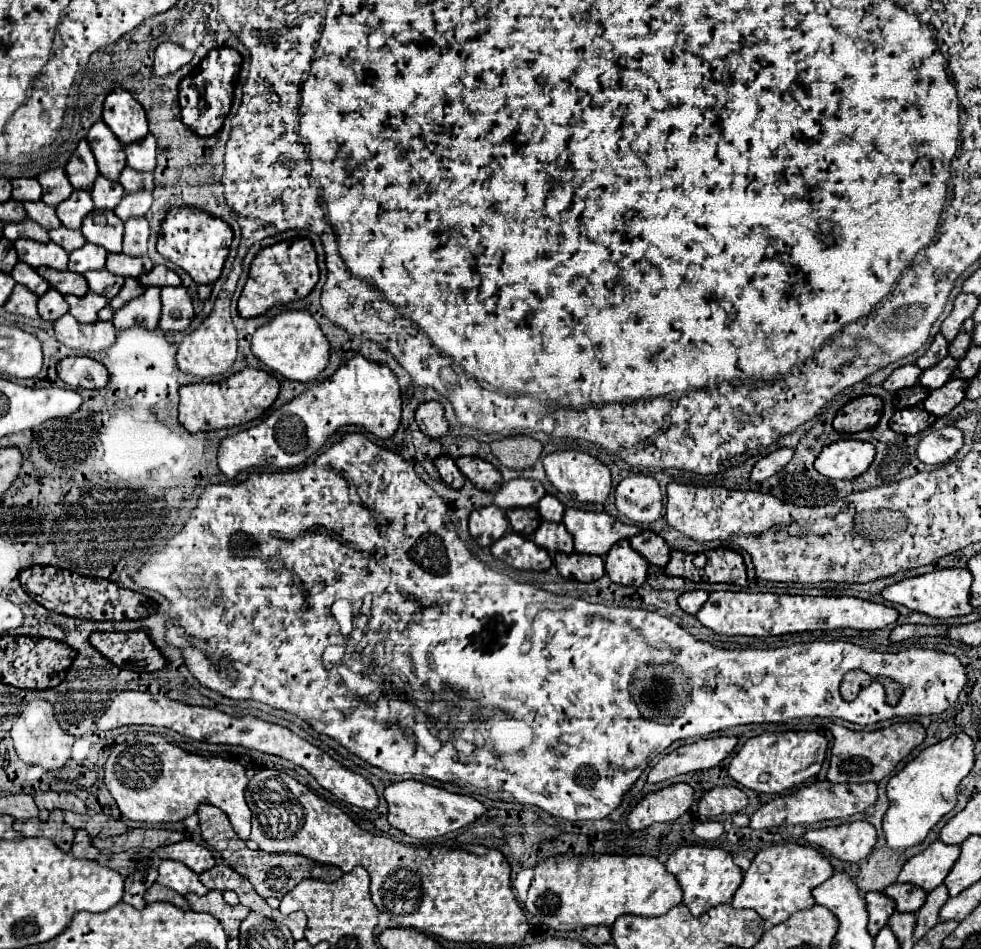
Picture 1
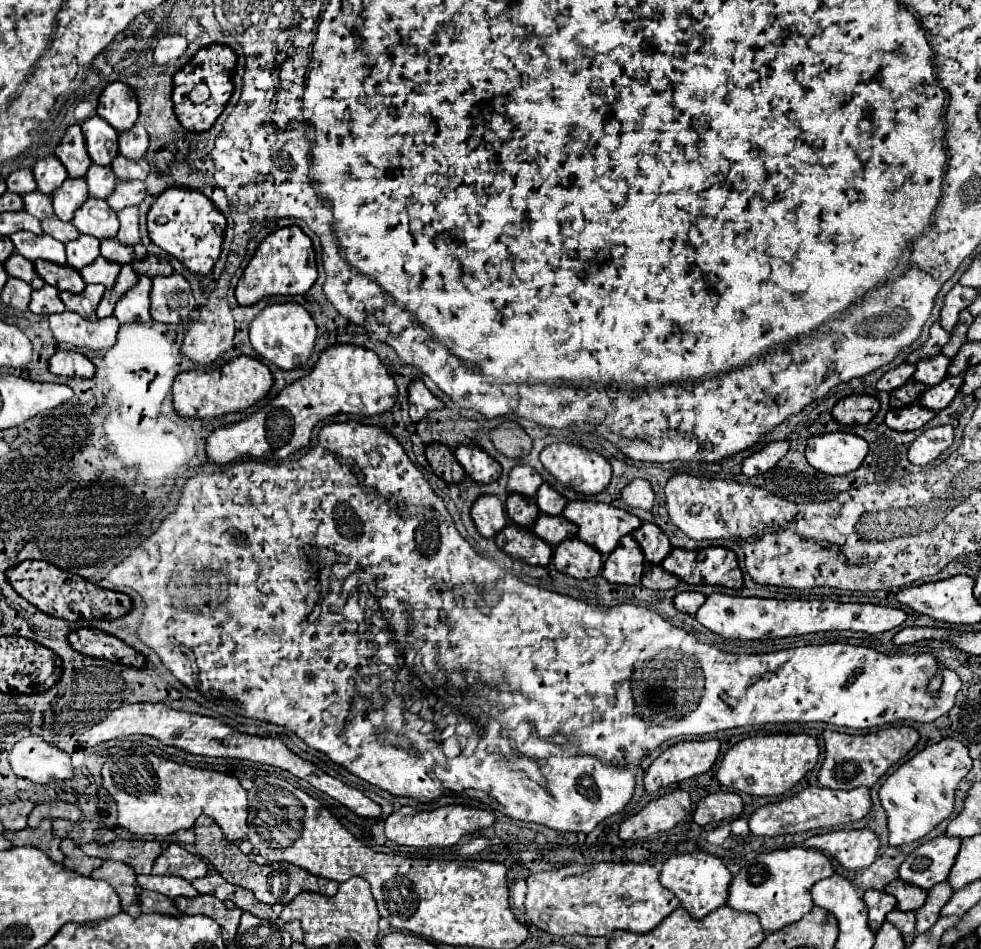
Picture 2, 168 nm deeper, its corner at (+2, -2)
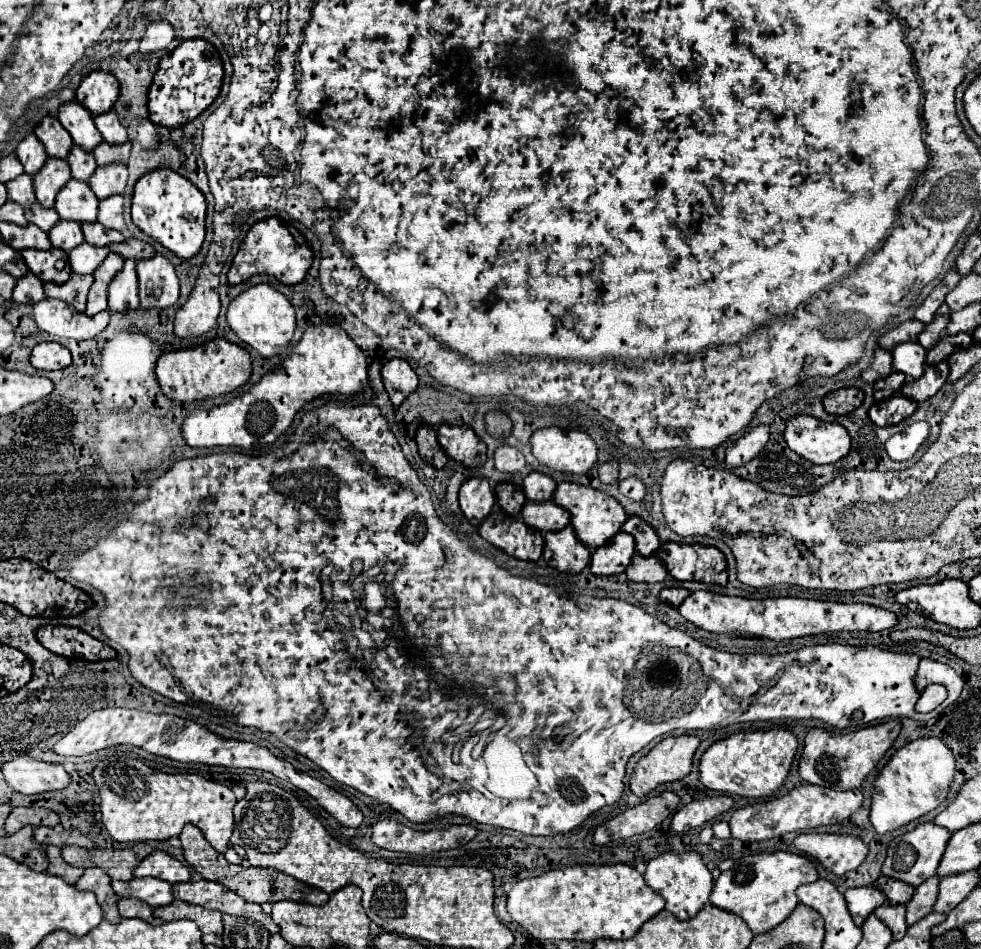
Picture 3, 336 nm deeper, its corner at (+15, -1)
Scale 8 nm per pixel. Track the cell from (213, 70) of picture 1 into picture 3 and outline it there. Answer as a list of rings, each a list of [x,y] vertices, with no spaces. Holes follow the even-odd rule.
[[[184,40],[174,52],[166,54],[160,62],[154,82],[148,92],[150,120],[160,126],[178,128],[200,116],[220,94],[222,86],[222,60],[218,50],[206,40]]]

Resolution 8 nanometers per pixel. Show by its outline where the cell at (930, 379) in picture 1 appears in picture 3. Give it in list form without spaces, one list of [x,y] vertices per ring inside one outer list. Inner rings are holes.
[[[904,342],[892,350],[892,366],[896,372],[902,372],[908,380],[920,378],[926,368],[926,348],[918,342]]]

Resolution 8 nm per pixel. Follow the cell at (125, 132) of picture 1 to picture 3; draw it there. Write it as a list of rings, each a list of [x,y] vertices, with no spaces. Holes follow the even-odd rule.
[[[92,72],[82,80],[76,90],[76,100],[90,110],[94,116],[108,112],[120,96],[120,84],[112,74],[106,72]]]

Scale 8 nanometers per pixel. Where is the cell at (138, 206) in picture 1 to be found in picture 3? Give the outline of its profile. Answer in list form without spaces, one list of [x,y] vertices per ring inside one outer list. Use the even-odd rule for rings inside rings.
[[[124,164],[98,166],[90,178],[90,188],[98,200],[104,200],[112,194],[122,194],[128,180],[128,168]]]

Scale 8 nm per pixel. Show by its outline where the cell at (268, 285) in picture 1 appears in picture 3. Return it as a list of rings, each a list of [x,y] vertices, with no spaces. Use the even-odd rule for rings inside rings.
[[[266,218],[266,220],[256,222],[250,228],[248,236],[244,238],[244,242],[228,270],[228,284],[236,286],[256,274],[268,274],[268,276],[276,278],[278,282],[292,286],[292,284],[298,284],[304,280],[310,264],[312,264],[312,250],[306,246],[304,236],[298,230],[294,230],[292,226],[286,226],[284,222],[280,222],[280,218]]]

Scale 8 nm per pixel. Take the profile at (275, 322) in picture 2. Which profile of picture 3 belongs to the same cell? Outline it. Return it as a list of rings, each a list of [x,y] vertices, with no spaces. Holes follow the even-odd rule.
[[[258,284],[242,292],[236,300],[230,302],[226,318],[232,332],[266,358],[280,356],[280,352],[290,344],[296,330],[294,306],[286,300],[286,296],[276,292],[270,284]]]

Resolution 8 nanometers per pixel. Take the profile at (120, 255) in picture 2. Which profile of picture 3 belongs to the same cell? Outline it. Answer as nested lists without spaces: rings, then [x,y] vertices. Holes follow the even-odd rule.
[[[82,224],[82,232],[86,236],[86,242],[92,246],[110,246],[112,242],[122,242],[124,236],[120,232],[108,230],[102,224]]]

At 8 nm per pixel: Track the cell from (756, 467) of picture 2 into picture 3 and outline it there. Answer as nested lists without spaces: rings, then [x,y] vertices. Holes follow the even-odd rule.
[[[756,426],[754,430],[746,432],[726,452],[726,464],[728,466],[744,466],[744,464],[748,464],[752,458],[756,458],[756,454],[760,454],[760,450],[766,446],[768,438],[770,438],[768,426]]]

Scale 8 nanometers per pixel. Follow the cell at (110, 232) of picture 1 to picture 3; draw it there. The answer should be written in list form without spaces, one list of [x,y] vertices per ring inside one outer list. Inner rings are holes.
[[[70,180],[56,196],[56,212],[62,220],[72,222],[96,222],[98,216],[98,198],[92,194],[88,182]]]

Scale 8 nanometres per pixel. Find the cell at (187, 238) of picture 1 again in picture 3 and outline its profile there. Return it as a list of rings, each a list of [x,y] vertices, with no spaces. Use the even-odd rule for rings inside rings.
[[[154,170],[144,174],[134,186],[132,198],[132,220],[134,224],[160,242],[164,248],[174,252],[180,260],[194,258],[204,242],[204,218],[206,218],[206,200],[204,194],[184,176],[172,170]]]

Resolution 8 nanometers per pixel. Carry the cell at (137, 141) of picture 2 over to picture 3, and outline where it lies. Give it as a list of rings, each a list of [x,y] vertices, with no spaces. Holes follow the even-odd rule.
[[[114,110],[96,116],[94,124],[96,124],[96,128],[100,130],[100,134],[102,134],[102,138],[106,142],[110,142],[110,144],[124,144],[124,142],[128,142],[126,128],[120,124],[118,114]]]

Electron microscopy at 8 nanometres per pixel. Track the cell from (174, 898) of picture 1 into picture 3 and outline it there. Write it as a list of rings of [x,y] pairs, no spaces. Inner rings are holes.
[[[120,898],[118,912],[122,918],[142,918],[150,924],[160,924],[160,918],[152,914],[152,908],[146,902],[140,902],[136,898]]]

